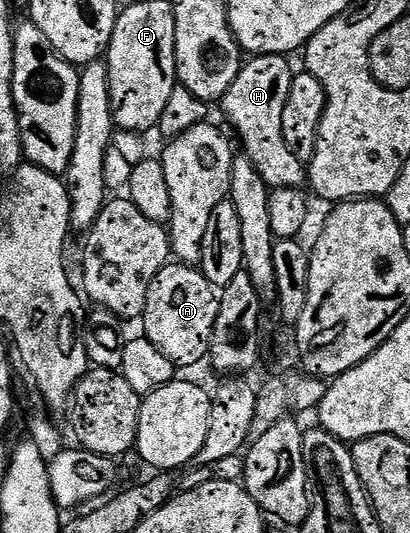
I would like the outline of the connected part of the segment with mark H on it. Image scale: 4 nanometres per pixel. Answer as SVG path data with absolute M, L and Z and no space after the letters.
M283 55L252 56L242 62L239 77L235 77L231 89L227 89L225 98L219 103L245 145L244 154L248 155L255 169L259 169L263 181L270 189L300 188L307 179L306 164L301 163L299 157L287 149L287 141L283 141L283 109L287 105L295 74L295 68L289 62Z

